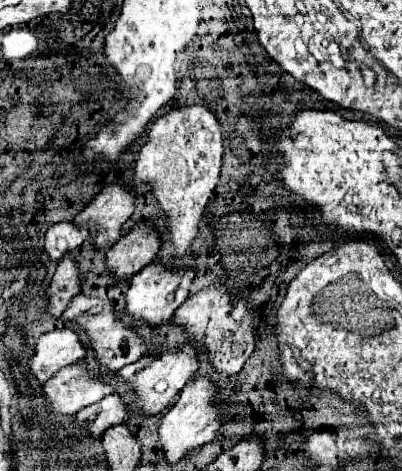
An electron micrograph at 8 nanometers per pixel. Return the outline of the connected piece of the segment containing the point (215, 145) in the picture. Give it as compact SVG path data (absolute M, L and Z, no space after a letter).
M206 106L174 108L160 116L138 152L136 178L150 178L150 188L168 216L172 242L178 254L184 254L198 234L198 222L220 176L222 152L224 138L218 116Z

